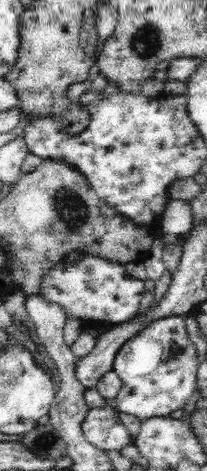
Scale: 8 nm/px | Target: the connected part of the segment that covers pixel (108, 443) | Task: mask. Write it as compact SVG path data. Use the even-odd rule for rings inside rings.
M110 407L89 409L81 427L84 438L101 451L120 450L126 444L133 444L119 416Z

